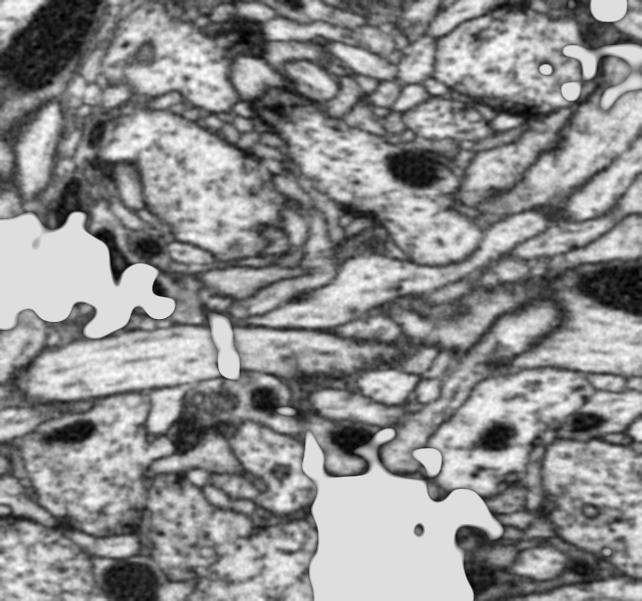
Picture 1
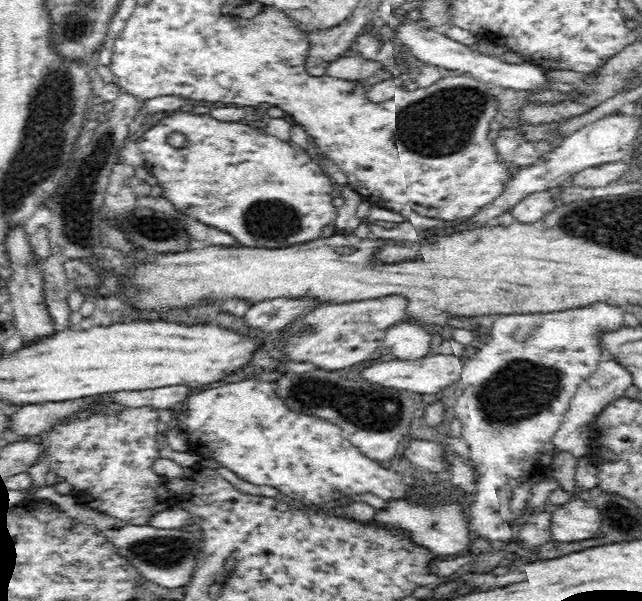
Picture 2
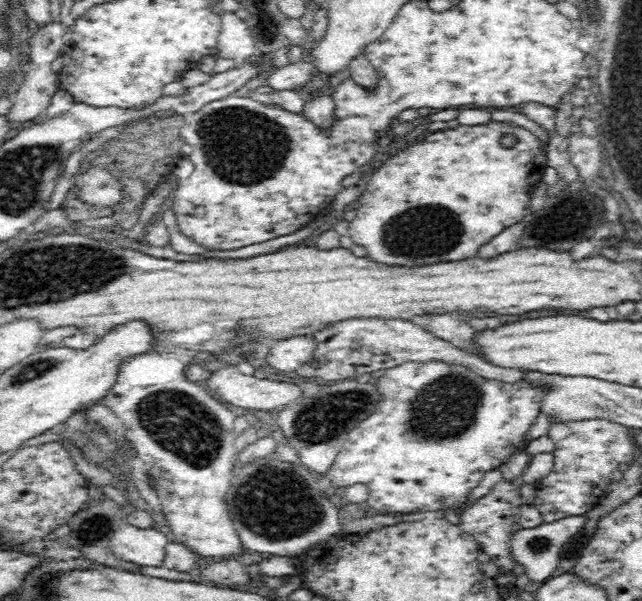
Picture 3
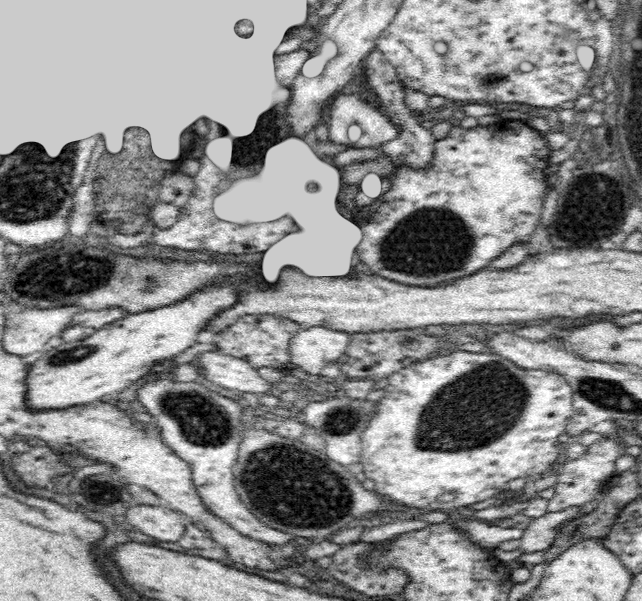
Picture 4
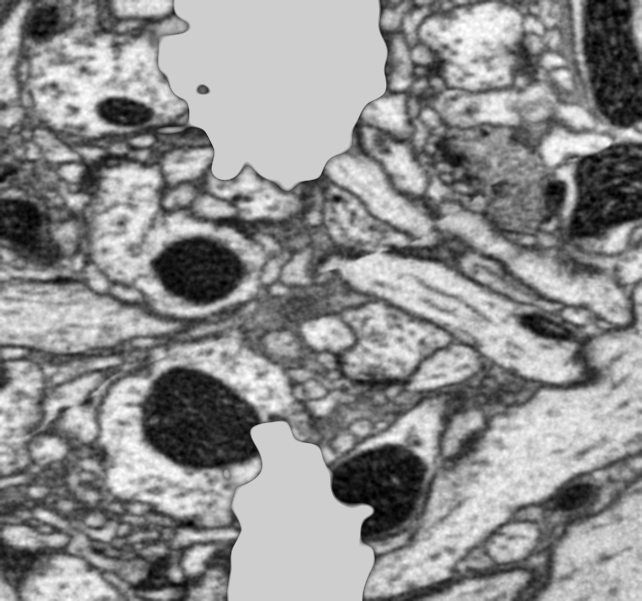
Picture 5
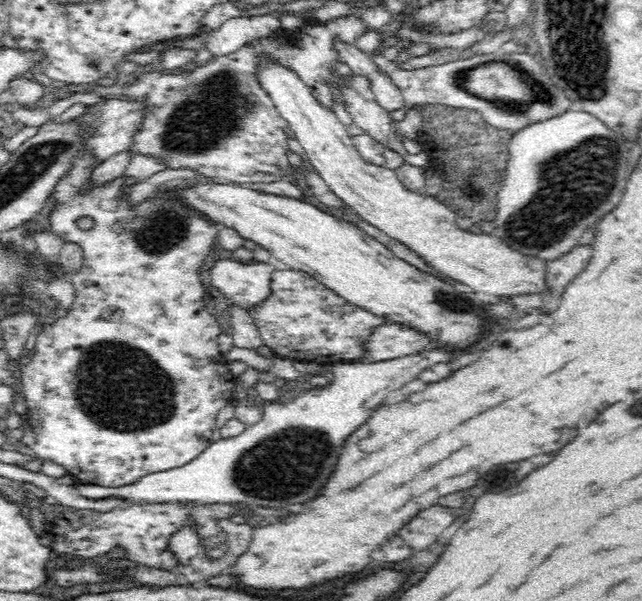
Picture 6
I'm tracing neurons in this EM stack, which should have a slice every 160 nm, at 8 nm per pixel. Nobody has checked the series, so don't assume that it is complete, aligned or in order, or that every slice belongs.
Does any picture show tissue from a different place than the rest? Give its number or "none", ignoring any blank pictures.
none

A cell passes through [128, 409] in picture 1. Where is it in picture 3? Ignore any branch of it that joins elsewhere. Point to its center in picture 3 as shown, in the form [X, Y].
[587, 453]

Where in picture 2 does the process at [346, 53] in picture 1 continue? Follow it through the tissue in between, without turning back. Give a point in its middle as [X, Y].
[431, 47]

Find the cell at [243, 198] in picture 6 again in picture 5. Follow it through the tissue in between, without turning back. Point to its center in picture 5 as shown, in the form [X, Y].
[538, 345]

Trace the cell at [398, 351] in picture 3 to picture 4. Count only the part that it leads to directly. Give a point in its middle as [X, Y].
[375, 354]

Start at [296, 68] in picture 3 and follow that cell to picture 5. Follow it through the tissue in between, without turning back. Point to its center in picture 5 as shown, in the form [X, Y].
[378, 106]

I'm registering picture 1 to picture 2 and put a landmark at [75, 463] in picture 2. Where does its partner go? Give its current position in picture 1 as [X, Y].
[40, 466]

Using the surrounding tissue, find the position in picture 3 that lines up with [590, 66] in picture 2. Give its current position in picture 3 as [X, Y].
[87, 106]

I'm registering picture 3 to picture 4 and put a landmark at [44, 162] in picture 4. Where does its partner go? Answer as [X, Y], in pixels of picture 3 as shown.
[42, 162]

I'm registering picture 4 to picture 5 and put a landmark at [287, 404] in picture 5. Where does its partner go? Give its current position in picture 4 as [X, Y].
[396, 399]

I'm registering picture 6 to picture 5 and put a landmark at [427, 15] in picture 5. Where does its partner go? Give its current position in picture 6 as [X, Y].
[406, 2]

